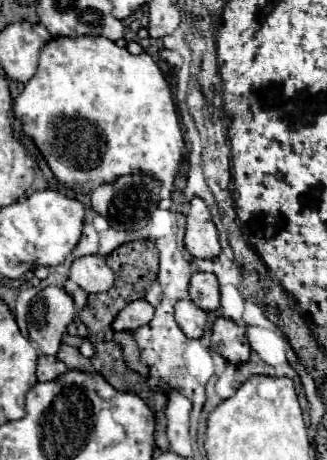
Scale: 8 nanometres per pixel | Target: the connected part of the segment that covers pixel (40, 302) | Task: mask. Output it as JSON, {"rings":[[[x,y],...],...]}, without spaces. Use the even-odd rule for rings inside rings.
{"rings":[[[59,286],[43,288],[29,308],[29,338],[45,356],[55,356],[67,324],[75,318],[71,296]]]}

